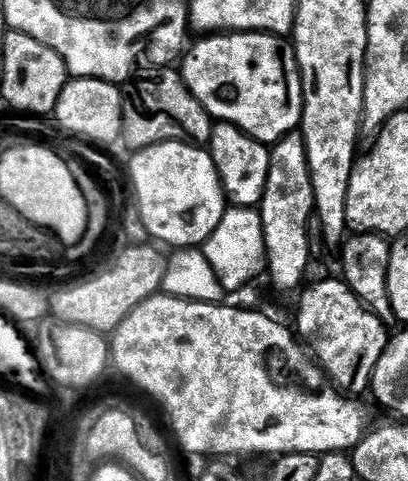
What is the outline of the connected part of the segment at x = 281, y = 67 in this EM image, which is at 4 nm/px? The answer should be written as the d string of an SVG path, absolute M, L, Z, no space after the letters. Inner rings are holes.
M213 33L208 37L201 37L197 44L190 46L184 52L183 58L179 63L179 72L186 86L189 87L192 93L199 101L200 106L204 107L207 114L212 116L214 120L222 123L230 123L235 125L239 130L247 132L263 144L274 145L285 135L296 132L301 125L301 114L305 108L303 101L303 85L301 84L301 70L297 64L297 52L293 50L292 46L284 38L270 35L268 33Z

